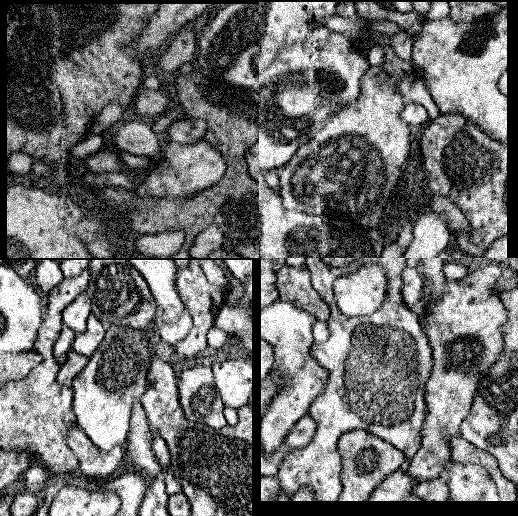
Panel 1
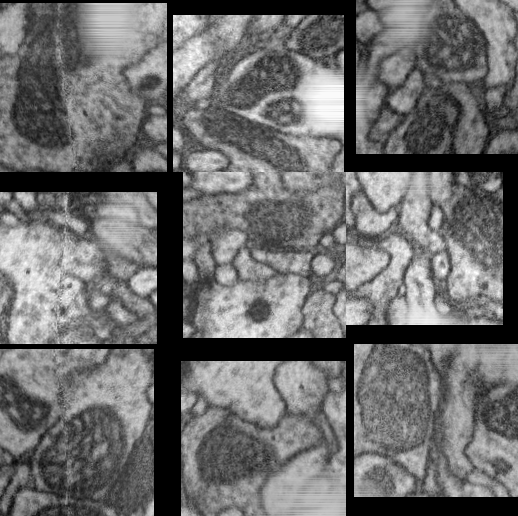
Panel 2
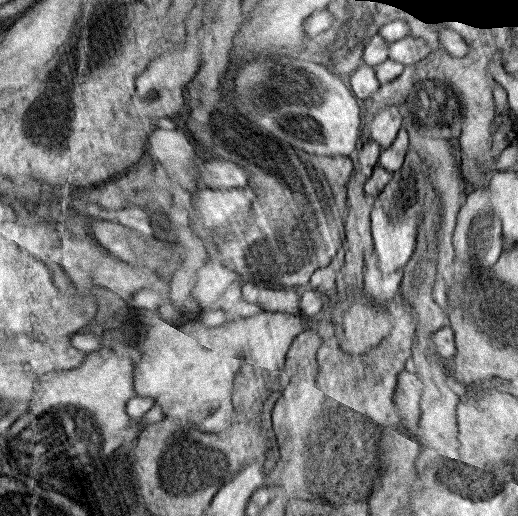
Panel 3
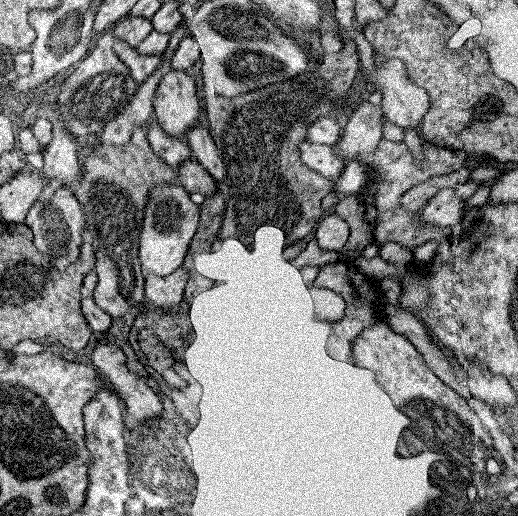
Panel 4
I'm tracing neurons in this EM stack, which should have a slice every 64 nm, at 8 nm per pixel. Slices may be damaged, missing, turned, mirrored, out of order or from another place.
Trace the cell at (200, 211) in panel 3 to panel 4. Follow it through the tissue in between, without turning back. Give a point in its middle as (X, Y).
(322, 159)

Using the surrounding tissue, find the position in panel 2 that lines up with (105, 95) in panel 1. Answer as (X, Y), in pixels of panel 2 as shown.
(113, 116)

